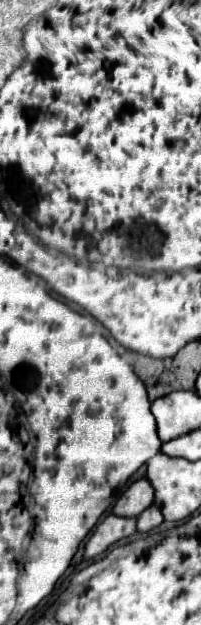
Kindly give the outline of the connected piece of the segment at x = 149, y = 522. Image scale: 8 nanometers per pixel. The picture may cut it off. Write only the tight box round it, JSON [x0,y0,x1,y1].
[137,504,163,534]

